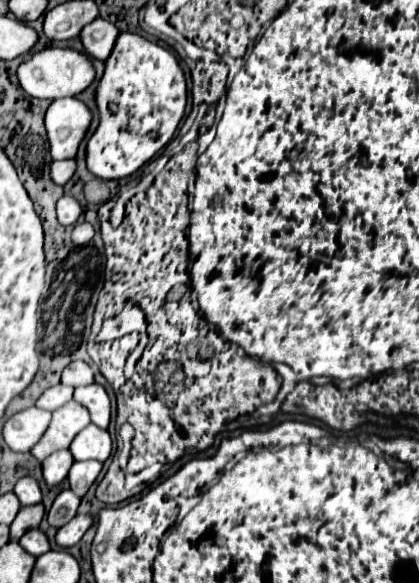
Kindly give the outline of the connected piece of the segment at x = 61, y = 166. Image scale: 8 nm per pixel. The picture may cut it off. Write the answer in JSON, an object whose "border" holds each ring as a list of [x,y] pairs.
{"border":[[[54,160],[50,164],[50,178],[58,186],[64,186],[70,180],[70,176],[74,174],[74,170],[76,170],[76,162],[74,160]]]}

